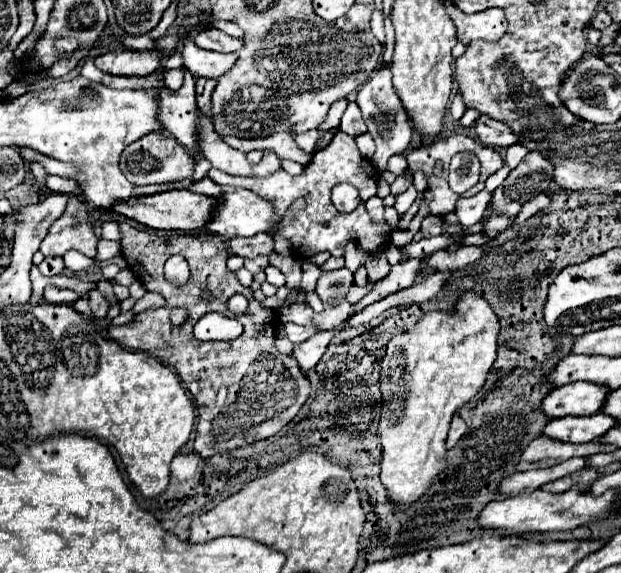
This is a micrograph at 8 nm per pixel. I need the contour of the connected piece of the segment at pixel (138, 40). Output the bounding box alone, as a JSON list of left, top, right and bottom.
[120,35,154,50]

